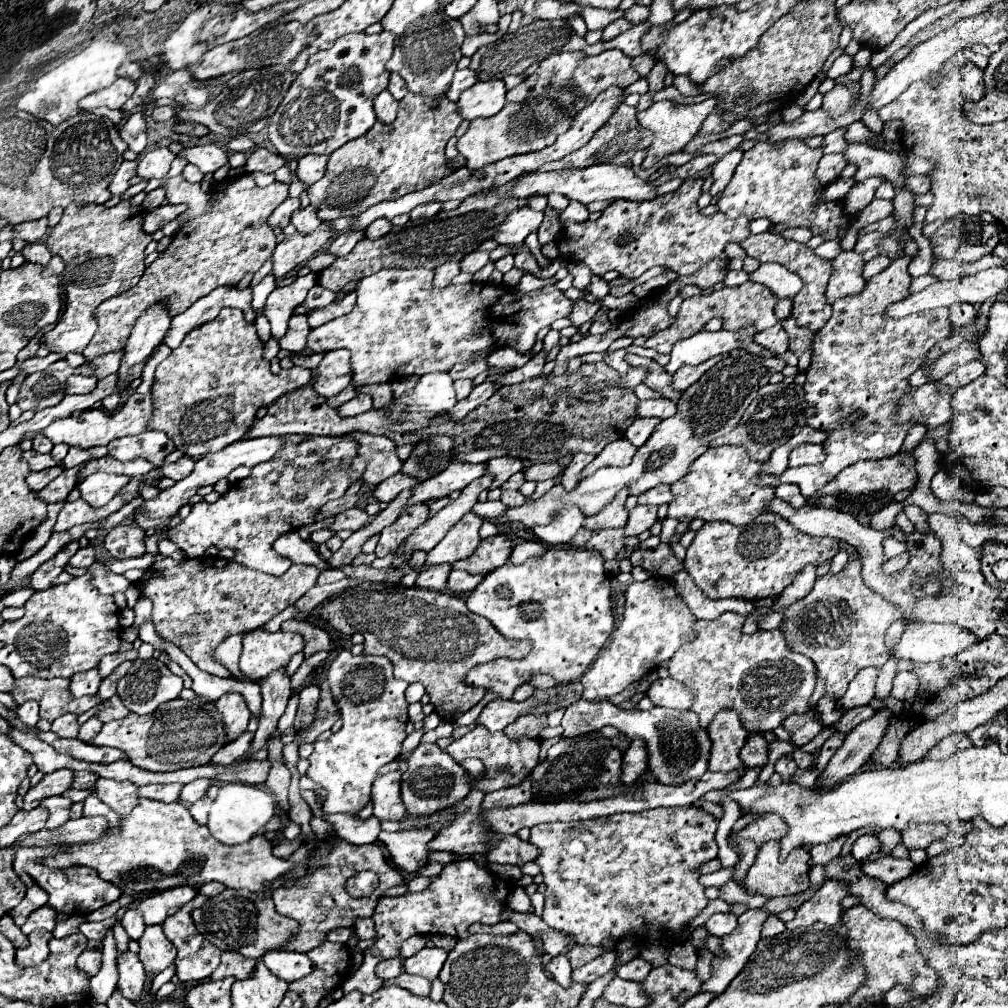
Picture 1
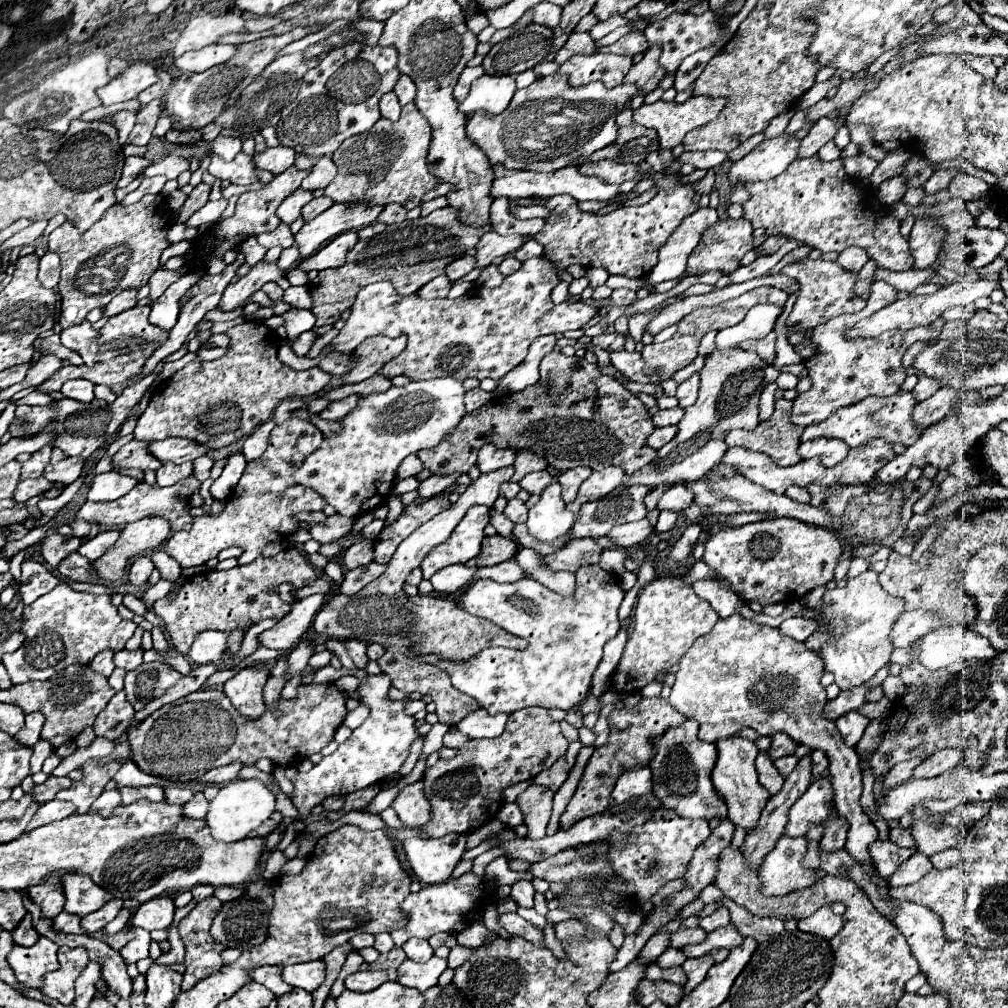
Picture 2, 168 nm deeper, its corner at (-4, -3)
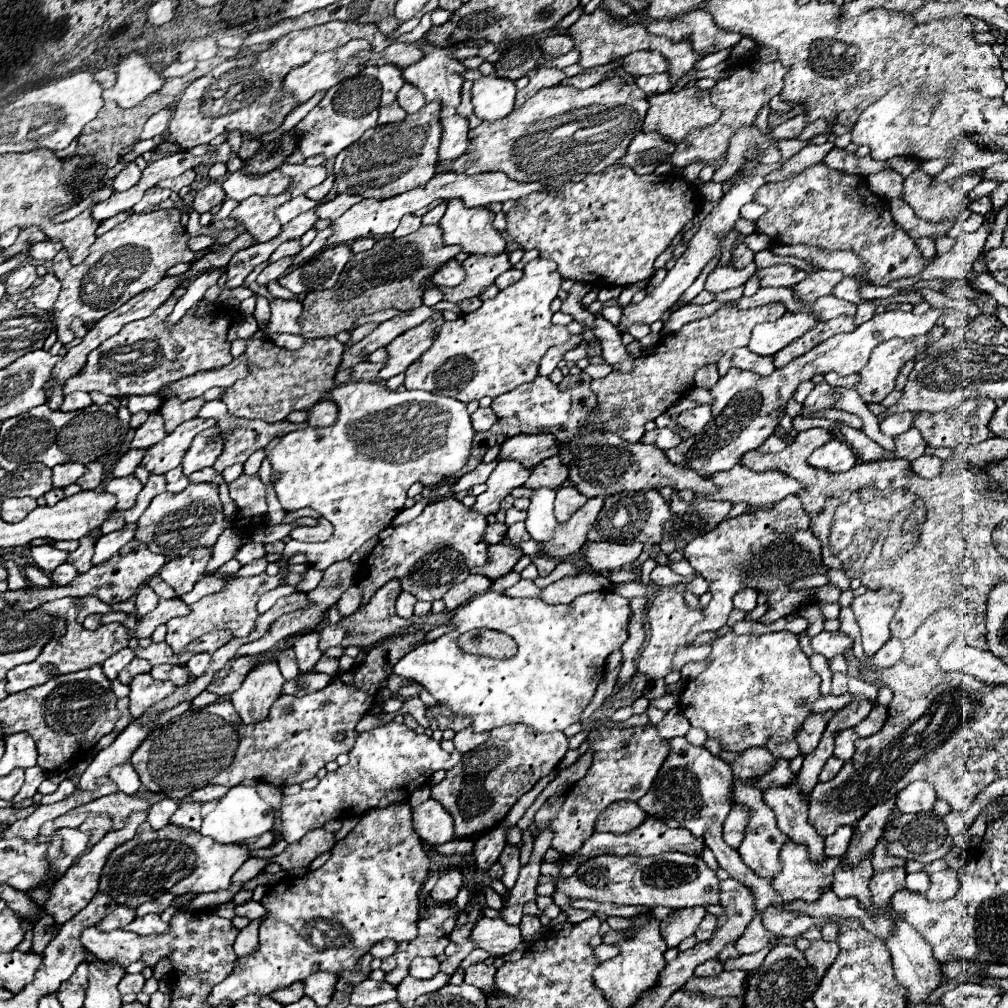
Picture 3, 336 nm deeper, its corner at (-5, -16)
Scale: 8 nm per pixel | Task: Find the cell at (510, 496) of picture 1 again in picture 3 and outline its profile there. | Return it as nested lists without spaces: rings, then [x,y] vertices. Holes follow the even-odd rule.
[[[516,522],[516,524],[512,524],[512,526],[508,526],[508,532],[506,532],[512,540],[516,540],[516,542],[522,542],[522,540],[530,540],[530,536],[528,536],[528,532],[526,532],[526,526],[524,526],[524,522]]]

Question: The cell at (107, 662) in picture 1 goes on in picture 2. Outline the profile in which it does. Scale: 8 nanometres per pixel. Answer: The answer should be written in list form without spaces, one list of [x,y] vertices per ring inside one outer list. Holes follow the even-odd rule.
[[[123,649],[123,651],[115,653],[113,661],[115,661],[117,667],[121,667],[125,671],[131,671],[131,669],[135,669],[135,667],[139,667],[143,663],[143,651],[141,649],[133,649],[133,651]]]

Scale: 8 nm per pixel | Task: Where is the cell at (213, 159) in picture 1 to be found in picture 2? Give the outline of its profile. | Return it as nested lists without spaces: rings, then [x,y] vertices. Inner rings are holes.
[[[243,151],[229,163],[215,155],[209,165],[209,173],[215,175],[217,179],[227,179],[237,185],[251,185],[251,183],[259,181],[255,165],[253,165],[253,157]]]

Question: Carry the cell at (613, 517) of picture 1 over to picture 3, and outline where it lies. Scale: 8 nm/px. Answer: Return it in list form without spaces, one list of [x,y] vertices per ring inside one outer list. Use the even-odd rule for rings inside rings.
[[[658,490],[612,494],[604,502],[600,516],[596,518],[592,530],[588,532],[588,540],[590,542],[608,540],[608,542],[618,542],[618,544],[632,544],[632,542],[648,542],[650,540],[652,544],[660,544],[664,524],[670,518],[672,518],[670,504],[660,496]]]

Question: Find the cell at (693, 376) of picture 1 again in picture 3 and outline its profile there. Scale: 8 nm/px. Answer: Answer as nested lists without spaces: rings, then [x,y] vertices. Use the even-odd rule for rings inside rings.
[[[700,404],[700,406],[686,410],[678,416],[678,424],[688,428],[692,434],[700,432],[708,424],[708,420],[710,420],[710,406],[708,404]]]

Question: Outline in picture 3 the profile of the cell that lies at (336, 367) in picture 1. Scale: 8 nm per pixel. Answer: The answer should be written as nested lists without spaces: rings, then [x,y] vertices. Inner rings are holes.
[[[436,314],[432,318],[428,318],[424,324],[404,332],[404,336],[392,340],[386,346],[388,352],[388,360],[384,364],[384,368],[378,372],[380,380],[388,380],[400,372],[404,372],[416,358],[420,358],[420,354],[432,344],[432,334],[436,332],[436,328],[444,322],[442,314]]]

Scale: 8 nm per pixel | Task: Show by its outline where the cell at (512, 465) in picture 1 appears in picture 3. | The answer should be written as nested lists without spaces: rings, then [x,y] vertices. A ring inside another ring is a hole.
[[[558,456],[542,460],[542,464],[530,470],[530,478],[526,480],[524,488],[558,488],[568,478],[568,468],[560,464]]]

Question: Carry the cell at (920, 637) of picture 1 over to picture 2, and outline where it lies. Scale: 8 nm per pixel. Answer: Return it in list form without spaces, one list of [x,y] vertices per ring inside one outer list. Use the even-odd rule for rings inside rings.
[[[953,625],[943,627],[927,633],[921,639],[921,655],[919,661],[927,669],[943,669],[955,661],[965,659],[983,659],[989,661],[997,655],[997,651],[983,639],[981,635],[975,635],[965,625]]]

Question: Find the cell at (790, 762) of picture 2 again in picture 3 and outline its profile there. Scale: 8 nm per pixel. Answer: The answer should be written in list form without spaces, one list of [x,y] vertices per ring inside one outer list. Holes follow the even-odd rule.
[[[778,760],[776,768],[772,768],[772,772],[768,772],[766,776],[758,778],[760,780],[760,788],[772,788],[772,786],[788,786],[794,780],[794,772],[790,770],[788,760]]]

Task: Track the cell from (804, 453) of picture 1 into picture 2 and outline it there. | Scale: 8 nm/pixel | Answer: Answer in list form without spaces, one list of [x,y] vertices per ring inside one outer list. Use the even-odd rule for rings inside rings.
[[[811,439],[807,443],[801,443],[799,455],[801,459],[817,457],[825,467],[833,467],[839,461],[843,461],[849,453],[849,445],[841,439]]]

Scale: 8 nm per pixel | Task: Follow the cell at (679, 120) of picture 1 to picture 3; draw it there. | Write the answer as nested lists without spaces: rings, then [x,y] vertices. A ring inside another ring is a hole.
[[[682,88],[680,92],[656,92],[648,96],[650,108],[644,118],[642,132],[660,132],[668,142],[680,144],[692,130],[704,128],[714,124],[720,118],[720,110],[710,102],[710,92],[708,90],[698,90],[698,88]]]

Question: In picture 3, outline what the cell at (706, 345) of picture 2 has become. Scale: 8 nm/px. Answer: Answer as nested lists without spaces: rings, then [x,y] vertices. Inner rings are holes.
[[[708,364],[708,366],[702,366],[696,376],[696,386],[702,386],[702,388],[710,388],[710,384],[714,384],[718,380],[718,364]]]

